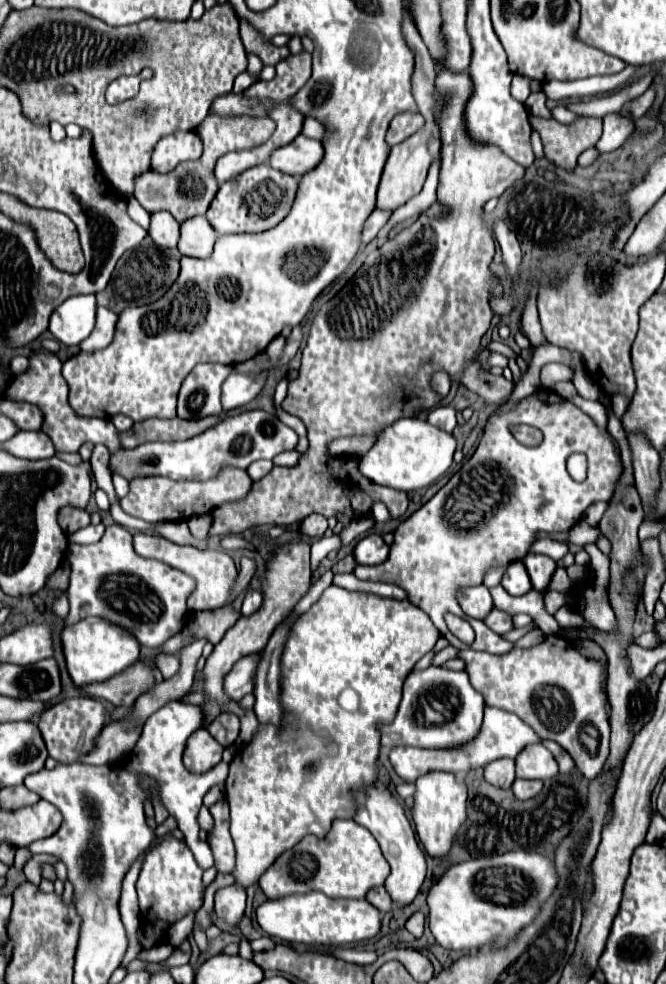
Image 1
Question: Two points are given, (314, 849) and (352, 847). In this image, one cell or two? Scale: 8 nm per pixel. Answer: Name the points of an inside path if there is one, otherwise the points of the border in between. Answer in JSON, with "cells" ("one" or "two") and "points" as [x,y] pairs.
{"cells":"one","points":[[334,847]]}

